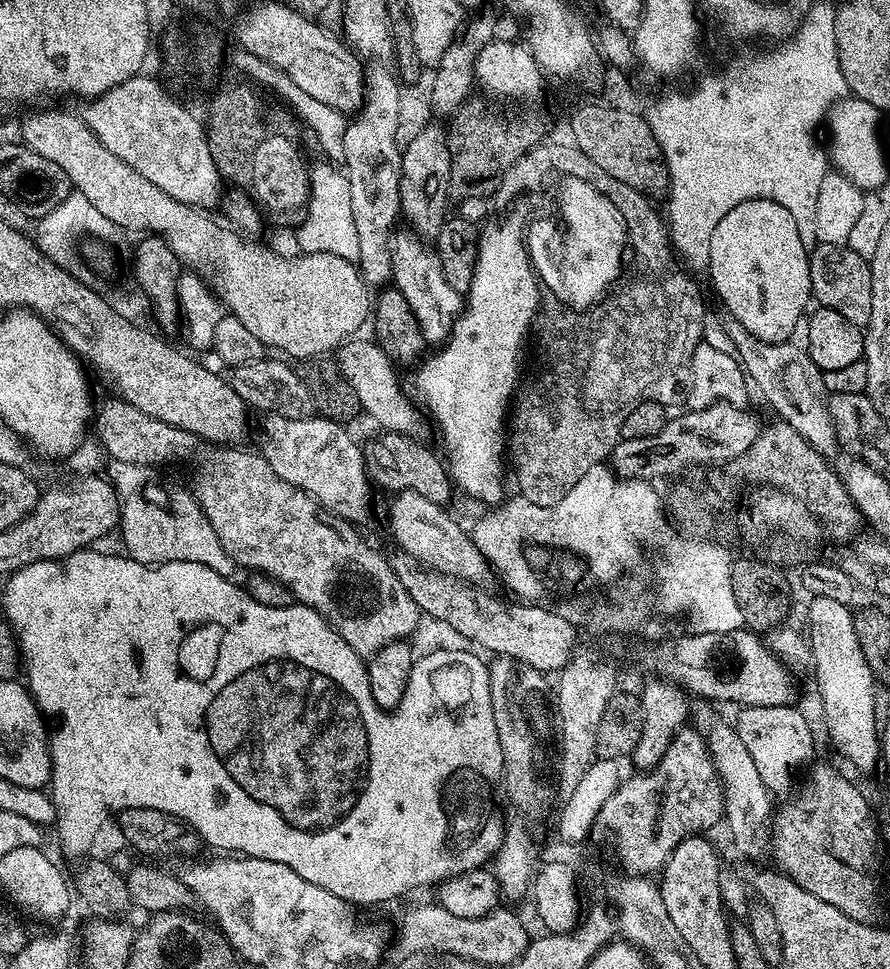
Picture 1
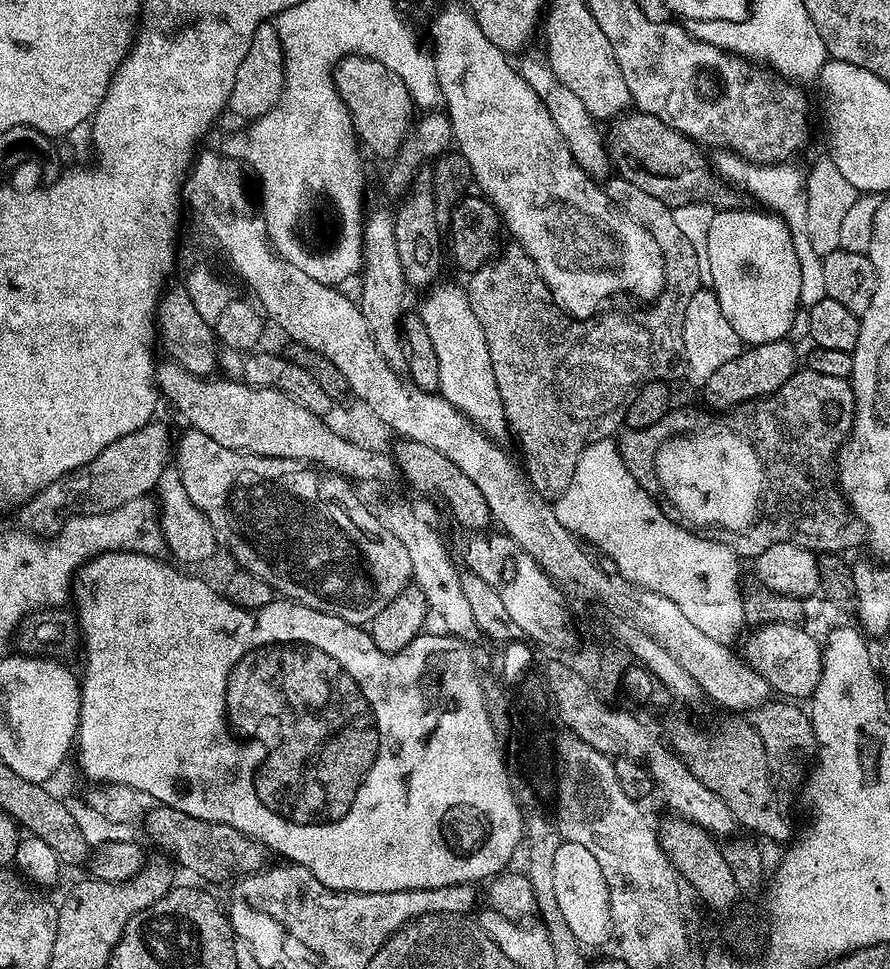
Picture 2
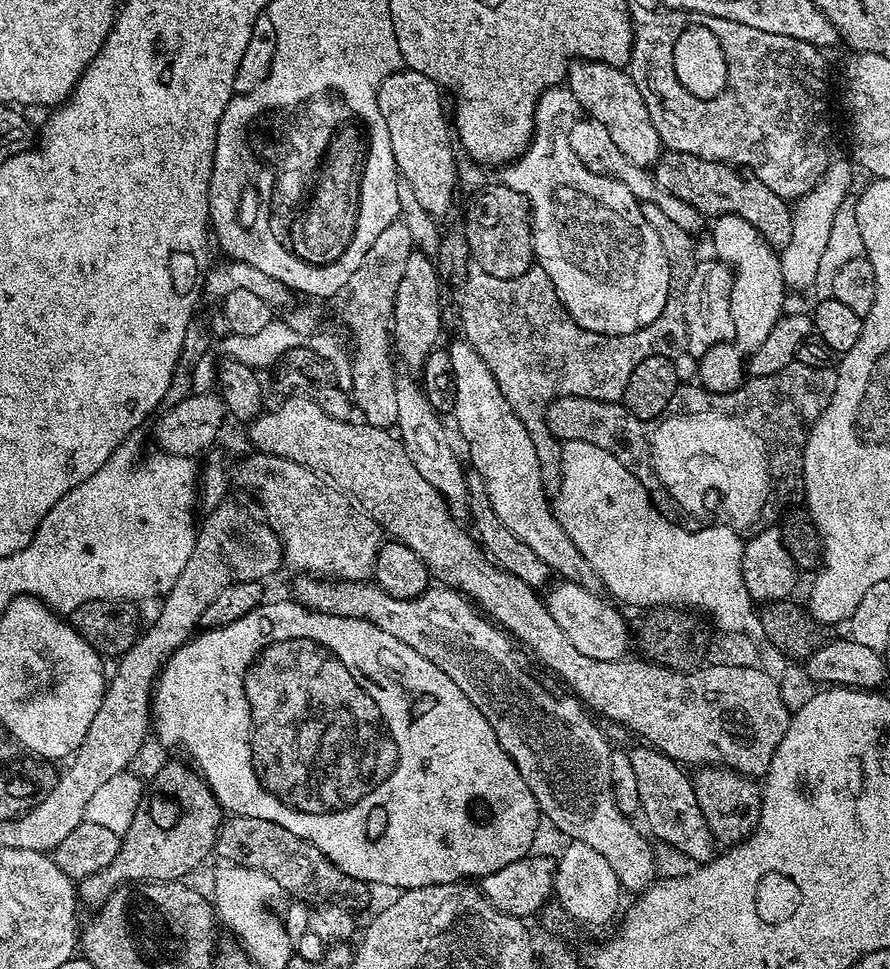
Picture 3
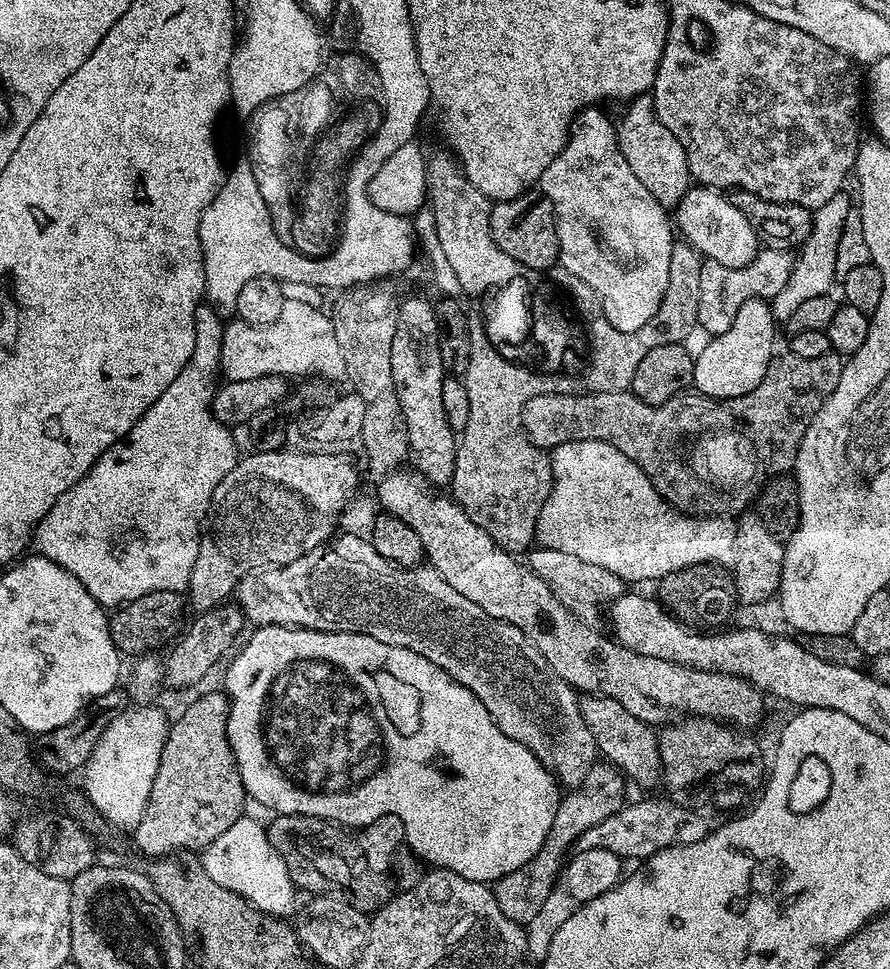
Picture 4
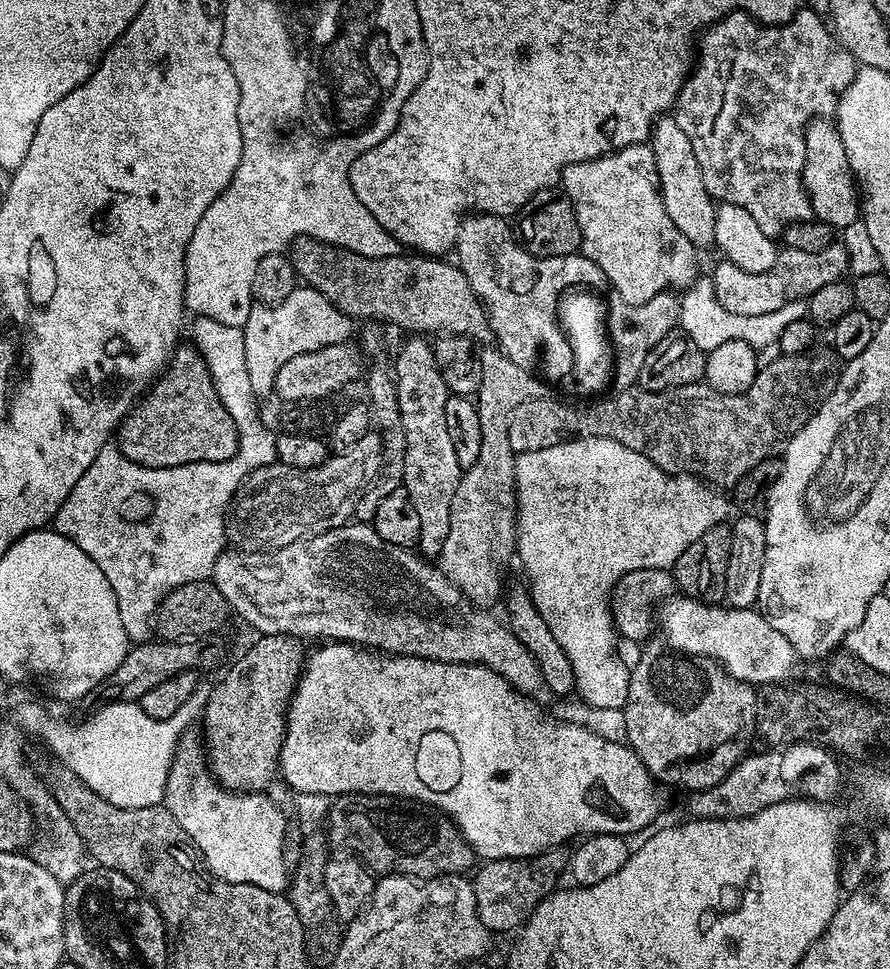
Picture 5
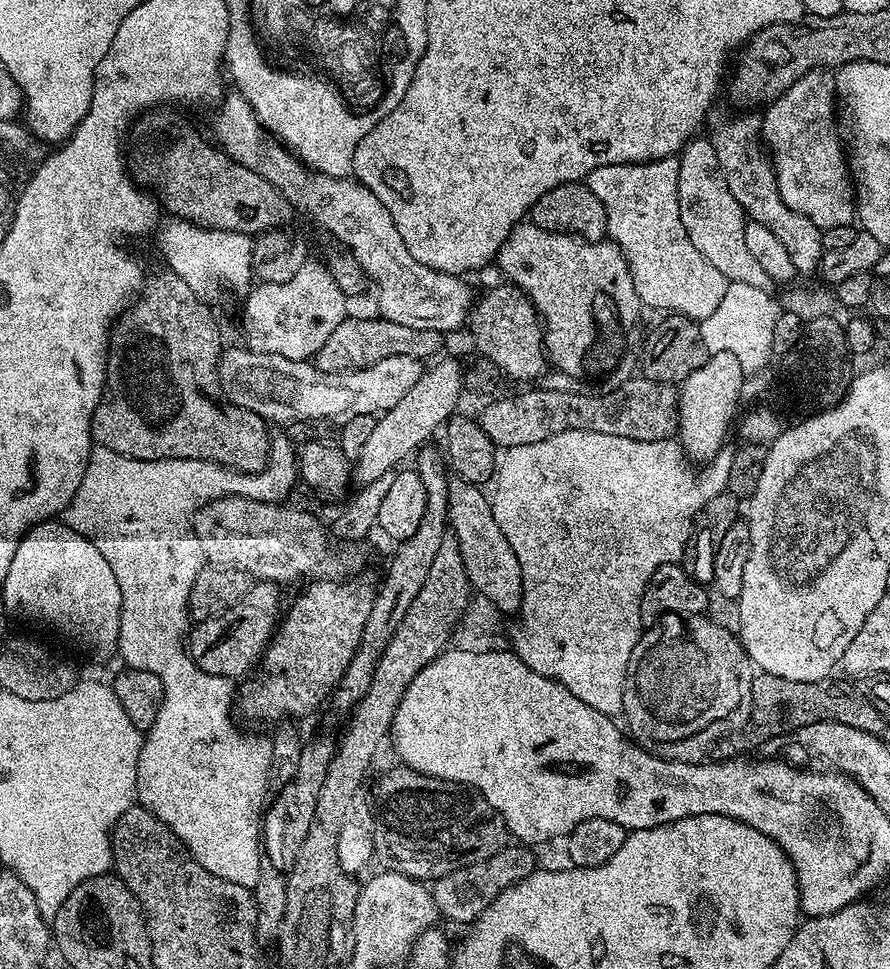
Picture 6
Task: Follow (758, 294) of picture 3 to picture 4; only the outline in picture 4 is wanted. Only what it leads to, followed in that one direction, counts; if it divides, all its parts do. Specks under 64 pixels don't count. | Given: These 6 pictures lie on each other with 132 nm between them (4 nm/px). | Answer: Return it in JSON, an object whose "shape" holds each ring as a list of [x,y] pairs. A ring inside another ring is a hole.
{"shape":[[[747,300],[739,308],[734,322],[730,322],[730,330],[726,334],[718,334],[709,339],[706,350],[695,356],[692,362],[692,384],[699,395],[710,400],[722,400],[736,398],[738,395],[750,393],[758,386],[758,382],[766,375],[774,357],[772,347],[776,344],[776,327],[778,321],[772,315],[771,303],[767,300]]]}

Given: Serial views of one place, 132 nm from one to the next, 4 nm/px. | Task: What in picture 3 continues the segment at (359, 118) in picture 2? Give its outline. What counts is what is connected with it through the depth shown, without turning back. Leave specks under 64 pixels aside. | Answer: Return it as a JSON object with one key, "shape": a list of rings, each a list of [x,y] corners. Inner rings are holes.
{"shape":[[[411,70],[390,74],[378,90],[378,110],[390,136],[390,150],[394,150],[397,173],[414,186],[418,201],[433,218],[441,218],[451,210],[452,191],[456,188],[454,140],[450,135],[449,121],[448,124],[444,121],[440,95],[439,84],[426,78],[426,74]]]}

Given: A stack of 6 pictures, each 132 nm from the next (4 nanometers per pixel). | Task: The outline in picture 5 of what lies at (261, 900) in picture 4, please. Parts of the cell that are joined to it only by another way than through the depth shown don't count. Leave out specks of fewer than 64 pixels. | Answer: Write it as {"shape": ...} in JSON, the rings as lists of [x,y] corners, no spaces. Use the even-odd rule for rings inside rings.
{"shape":[[[191,734],[181,736],[176,745],[162,804],[174,814],[198,849],[208,871],[219,880],[253,884],[262,886],[262,890],[279,893],[289,887],[290,870],[284,865],[280,847],[280,816],[263,799],[257,799],[254,792],[229,792],[221,788],[206,763],[201,741]]]}

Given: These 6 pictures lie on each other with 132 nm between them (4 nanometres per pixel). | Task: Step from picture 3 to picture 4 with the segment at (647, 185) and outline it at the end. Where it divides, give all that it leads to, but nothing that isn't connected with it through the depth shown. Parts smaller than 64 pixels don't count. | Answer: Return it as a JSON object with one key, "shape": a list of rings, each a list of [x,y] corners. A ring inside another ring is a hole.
{"shape":[[[703,186],[689,187],[688,193],[680,199],[674,209],[674,224],[685,241],[695,246],[696,251],[707,260],[716,261],[722,266],[741,269],[749,265],[760,249],[754,234],[754,226],[746,222],[742,210],[723,191]]]}

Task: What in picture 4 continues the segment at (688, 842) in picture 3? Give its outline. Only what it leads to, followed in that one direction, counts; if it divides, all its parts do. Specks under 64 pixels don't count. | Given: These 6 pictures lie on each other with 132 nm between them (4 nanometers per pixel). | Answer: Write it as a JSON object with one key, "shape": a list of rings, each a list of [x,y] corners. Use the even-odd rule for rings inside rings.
{"shape":[[[584,694],[579,697],[582,718],[594,734],[596,751],[607,763],[617,767],[629,781],[652,788],[662,780],[660,771],[660,740],[653,725],[642,722],[609,696]]]}

